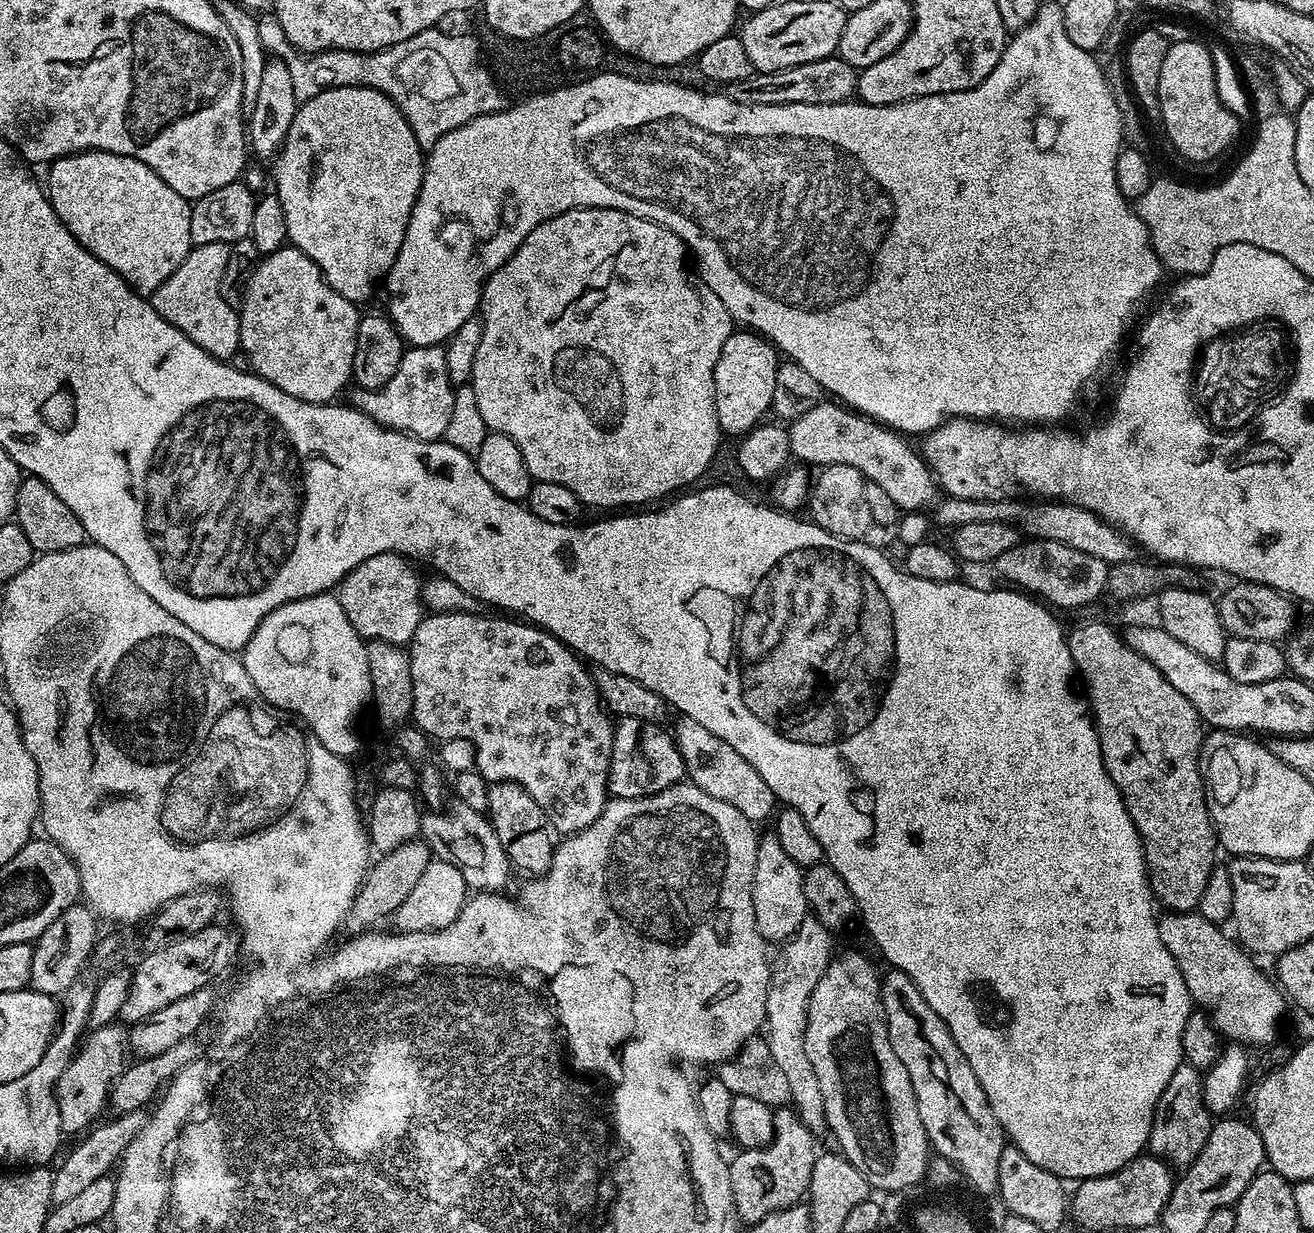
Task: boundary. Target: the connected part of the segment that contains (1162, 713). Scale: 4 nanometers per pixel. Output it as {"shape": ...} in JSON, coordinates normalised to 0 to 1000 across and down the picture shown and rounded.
{"shape":[[[837,503],[823,505],[815,510],[817,513],[812,513],[816,536],[819,539],[820,546],[823,549],[823,555],[825,548],[825,555],[828,557],[826,568],[830,572],[830,580],[833,582],[834,594],[837,597],[837,607],[840,612],[840,620],[848,637],[851,637],[857,657],[871,685],[871,702],[874,703],[874,717],[877,720],[877,726],[882,732],[884,730],[887,733],[886,736],[890,740],[906,740],[912,737],[915,722],[918,722],[918,715],[921,712],[922,705],[927,701],[927,697],[925,697],[925,691],[927,692],[925,672],[922,671],[922,664],[919,659],[919,649],[916,646],[916,628],[913,622],[913,608],[916,605],[918,590],[913,583],[912,576],[909,576],[909,573],[906,573],[906,569],[903,569],[901,564],[896,563],[896,560],[893,560],[893,556],[890,556],[890,553],[887,553],[887,550],[884,550],[881,540],[878,540],[878,537],[869,534],[869,530],[866,530],[866,527],[863,527],[857,521],[852,512],[849,513],[845,507],[840,505]]]}

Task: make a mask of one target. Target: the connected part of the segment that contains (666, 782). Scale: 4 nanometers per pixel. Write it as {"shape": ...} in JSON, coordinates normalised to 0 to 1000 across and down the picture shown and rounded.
{"shape":[[[473,581],[468,585],[466,591],[466,611],[463,622],[463,641],[468,648],[489,647],[507,641],[521,632],[521,619],[518,614],[518,609],[514,607],[514,601],[509,594],[508,597],[505,592],[502,587],[489,586],[489,582]]]}

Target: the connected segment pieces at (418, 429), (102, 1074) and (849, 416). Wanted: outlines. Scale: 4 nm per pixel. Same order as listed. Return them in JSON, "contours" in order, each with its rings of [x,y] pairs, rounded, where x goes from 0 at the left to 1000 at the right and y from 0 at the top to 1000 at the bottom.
{"contours":[[[[328,279],[323,282],[311,281],[306,290],[306,297],[303,297],[303,303],[294,310],[287,318],[280,318],[280,324],[277,324],[274,333],[283,337],[291,344],[293,347],[301,347],[304,350],[310,350],[318,354],[319,357],[336,356],[342,342],[342,333],[346,333],[346,312],[339,300],[339,287],[338,282],[333,279]]],[[[94,830],[78,830],[66,838],[43,878],[44,903],[49,920],[63,919],[77,908],[76,901],[83,896],[85,882],[98,862],[97,856],[99,857],[99,840]]],[[[630,327],[633,328],[620,328],[613,333],[613,336],[599,345],[601,367],[606,373],[609,372],[607,374],[613,378],[650,378],[650,381],[656,384],[661,393],[671,394],[671,397],[674,397],[674,401],[677,401],[689,416],[697,415],[712,404],[714,393],[709,380],[702,369],[688,358],[690,356],[686,351],[642,327]]]]}

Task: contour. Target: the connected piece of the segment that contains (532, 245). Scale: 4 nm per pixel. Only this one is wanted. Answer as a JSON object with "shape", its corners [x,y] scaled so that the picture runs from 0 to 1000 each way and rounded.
{"shape":[[[438,169],[403,187],[393,205],[369,229],[367,278],[364,281],[364,287],[361,287],[358,311],[367,336],[367,342],[370,342],[372,350],[385,352],[385,355],[388,355],[388,358],[397,365],[397,371],[400,371],[400,381],[403,381],[406,390],[425,391],[437,397],[444,410],[451,409],[454,412],[466,412],[463,414],[474,413],[472,412],[474,409],[490,410],[492,406],[505,406],[523,397],[527,394],[523,393],[528,392],[541,378],[549,358],[545,335],[543,297],[546,297],[546,287],[549,287],[549,281],[553,281],[553,274],[556,274],[558,268],[557,255],[553,248],[549,248],[546,238],[543,238],[543,235],[540,235],[540,232],[537,232],[525,217],[524,202],[513,189],[507,187],[507,183],[467,169]]]}

